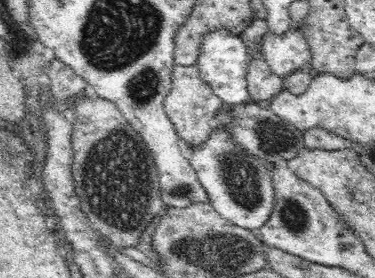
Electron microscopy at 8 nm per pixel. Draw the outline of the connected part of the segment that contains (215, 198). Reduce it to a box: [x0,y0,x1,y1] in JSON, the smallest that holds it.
[184,106,279,233]

